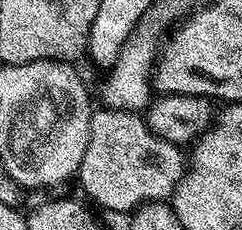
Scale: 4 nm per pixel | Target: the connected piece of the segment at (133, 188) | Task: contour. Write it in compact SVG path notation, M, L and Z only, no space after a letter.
M106 106L100 108L100 112L98 109L91 113L89 142L77 173L77 181L83 187L82 195L88 201L96 200L101 206L100 209L109 212L130 213L143 204L170 201L185 173L184 149L155 136L146 119L138 112L123 112L120 108Z

